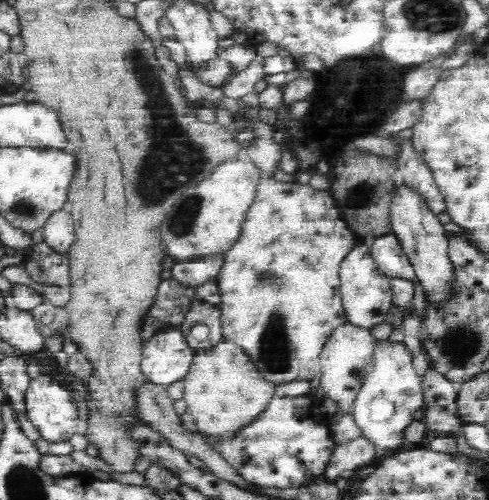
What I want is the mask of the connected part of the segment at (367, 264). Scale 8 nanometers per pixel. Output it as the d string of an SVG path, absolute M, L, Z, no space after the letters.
M357 242L339 263L338 277L340 280L340 295L347 320L365 328L385 322L392 308L392 290L390 278L377 268L369 242Z

